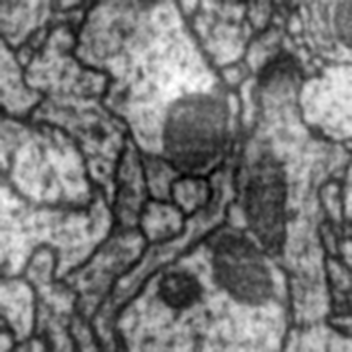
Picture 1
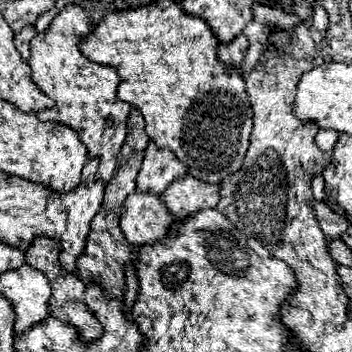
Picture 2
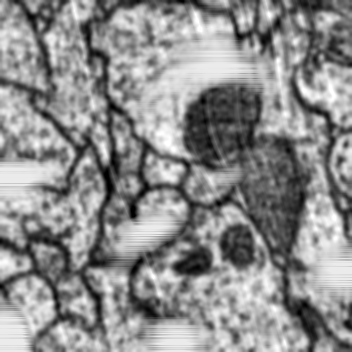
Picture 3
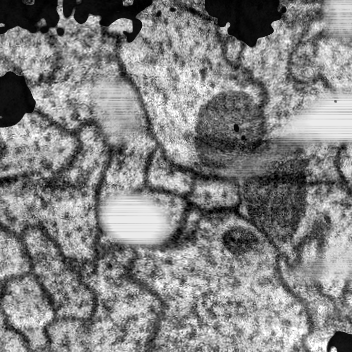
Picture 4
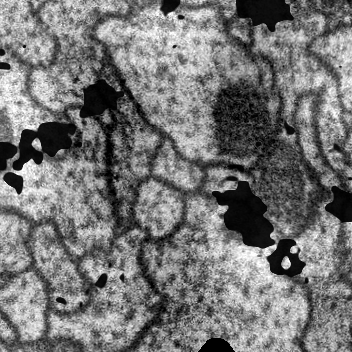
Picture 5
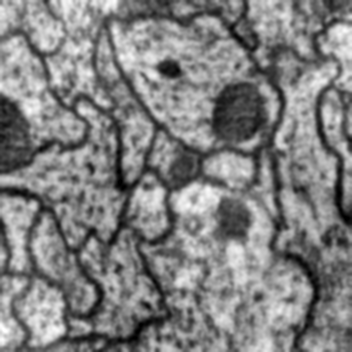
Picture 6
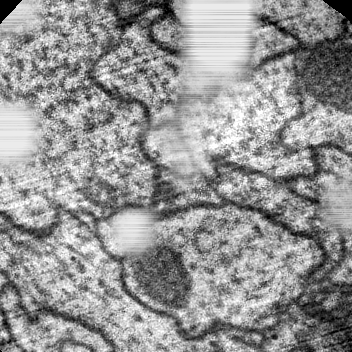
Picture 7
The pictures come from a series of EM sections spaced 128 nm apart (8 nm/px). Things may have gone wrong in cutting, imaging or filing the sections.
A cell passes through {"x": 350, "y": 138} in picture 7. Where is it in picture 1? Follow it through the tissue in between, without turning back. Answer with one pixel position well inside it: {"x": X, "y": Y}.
{"x": 44, "y": 161}

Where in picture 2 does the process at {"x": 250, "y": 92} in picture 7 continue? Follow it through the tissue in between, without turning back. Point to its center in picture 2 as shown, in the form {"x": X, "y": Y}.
{"x": 11, "y": 210}

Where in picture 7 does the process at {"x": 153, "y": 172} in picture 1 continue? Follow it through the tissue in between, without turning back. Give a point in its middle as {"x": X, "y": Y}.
{"x": 173, "y": 193}

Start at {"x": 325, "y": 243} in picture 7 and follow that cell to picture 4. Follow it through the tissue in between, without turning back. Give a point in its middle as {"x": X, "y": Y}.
{"x": 124, "y": 177}

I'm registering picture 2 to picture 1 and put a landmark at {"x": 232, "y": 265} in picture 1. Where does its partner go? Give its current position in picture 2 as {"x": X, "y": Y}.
{"x": 222, "y": 259}

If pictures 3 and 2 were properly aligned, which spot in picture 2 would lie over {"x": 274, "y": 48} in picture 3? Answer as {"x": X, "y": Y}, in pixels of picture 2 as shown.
{"x": 268, "y": 45}

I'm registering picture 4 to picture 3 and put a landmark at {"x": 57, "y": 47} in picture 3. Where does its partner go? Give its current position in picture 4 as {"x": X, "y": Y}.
{"x": 51, "y": 45}

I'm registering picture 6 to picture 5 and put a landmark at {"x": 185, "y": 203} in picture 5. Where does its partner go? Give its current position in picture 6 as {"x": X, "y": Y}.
{"x": 173, "y": 202}

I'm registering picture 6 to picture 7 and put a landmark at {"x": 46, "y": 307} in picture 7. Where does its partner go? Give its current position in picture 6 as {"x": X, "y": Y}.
{"x": 349, "y": 167}

